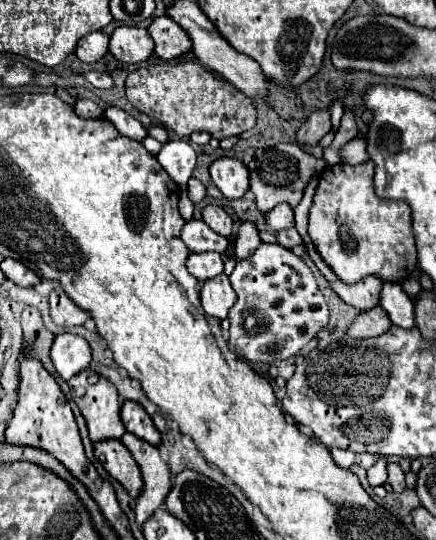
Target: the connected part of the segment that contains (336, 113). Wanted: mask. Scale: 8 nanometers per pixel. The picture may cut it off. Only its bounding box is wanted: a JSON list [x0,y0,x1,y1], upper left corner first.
[330,100,345,129]

